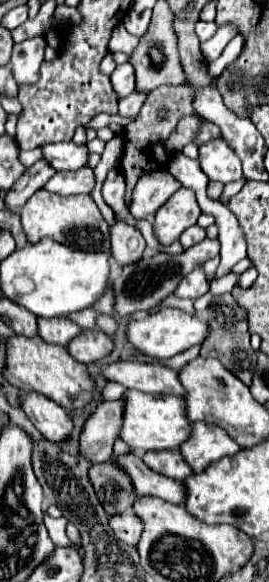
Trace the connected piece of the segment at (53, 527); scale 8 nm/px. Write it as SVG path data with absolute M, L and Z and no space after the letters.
M44 517L44 523L46 523L46 529L48 529L48 535L50 539L56 543L56 545L72 545L64 533L66 529L66 519L64 517L58 517L58 519L52 519L52 517Z

